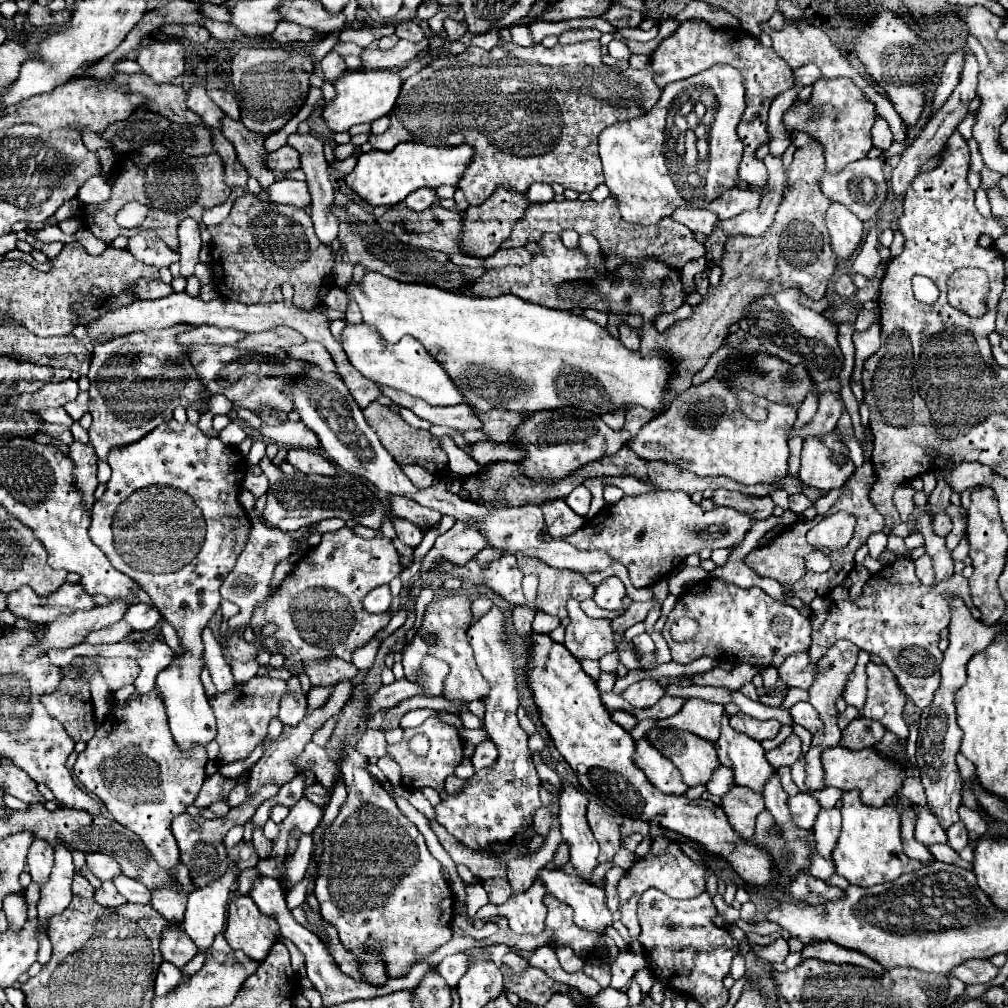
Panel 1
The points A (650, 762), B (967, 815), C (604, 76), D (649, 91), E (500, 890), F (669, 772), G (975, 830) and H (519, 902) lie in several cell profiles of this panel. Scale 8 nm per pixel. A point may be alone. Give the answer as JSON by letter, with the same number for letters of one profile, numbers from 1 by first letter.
{"A":1,"B":2,"C":3,"D":3,"E":4,"F":1,"G":2,"H":5}

